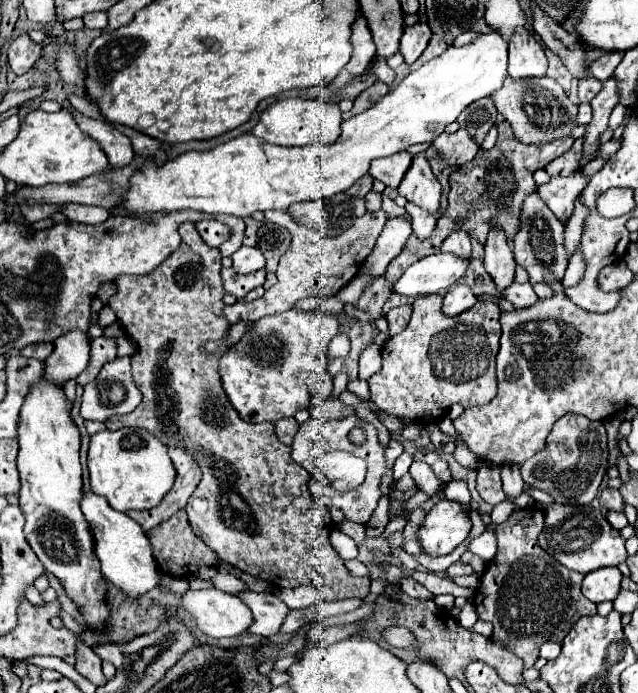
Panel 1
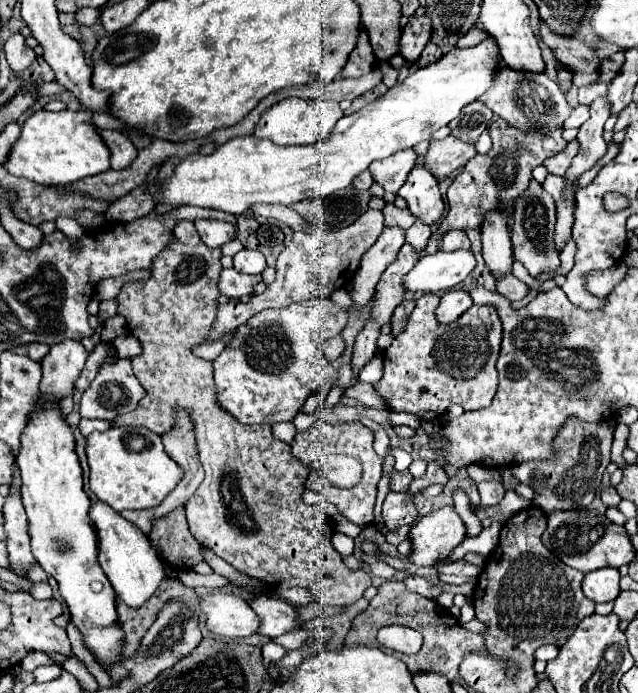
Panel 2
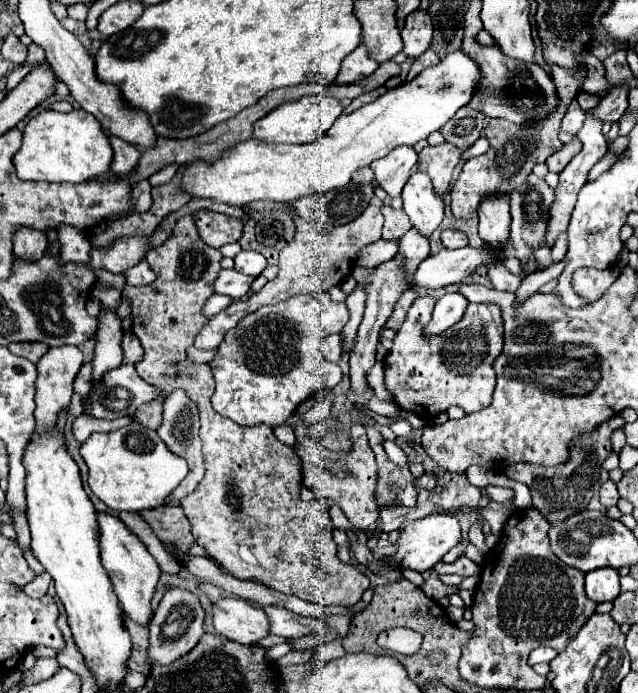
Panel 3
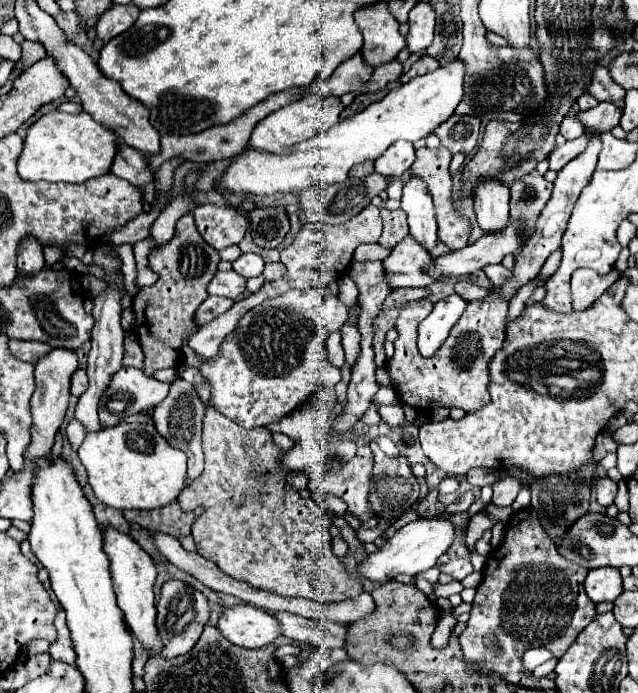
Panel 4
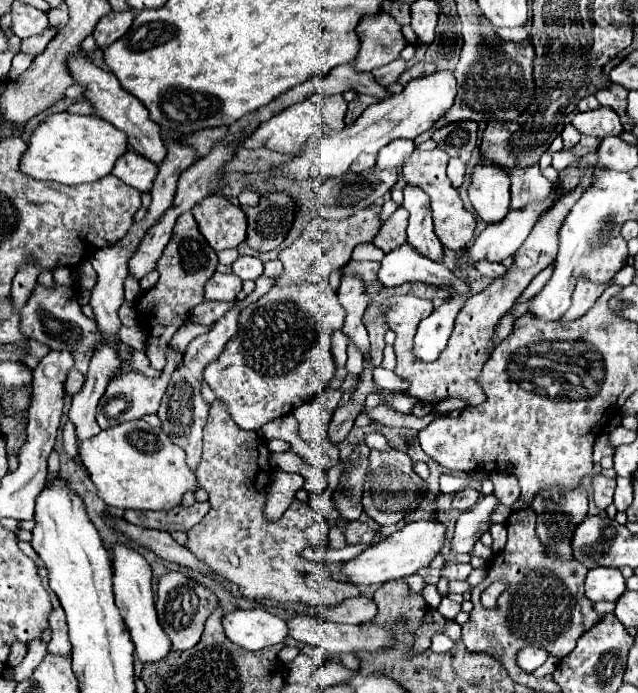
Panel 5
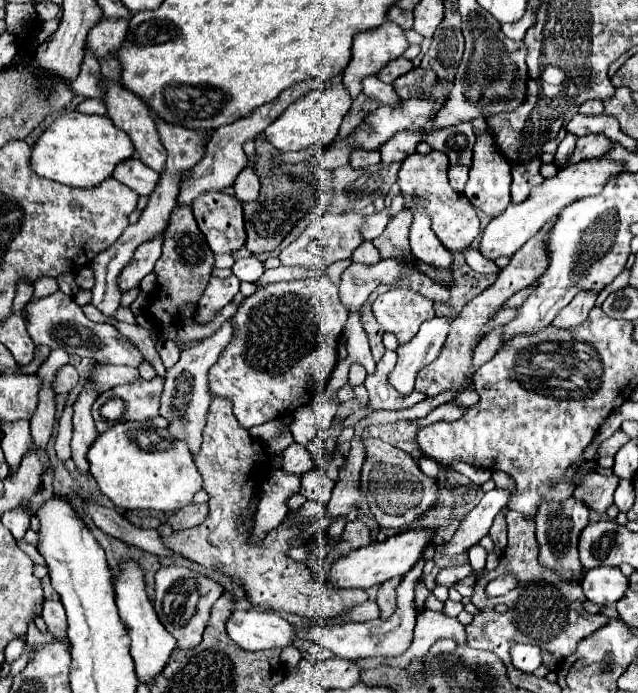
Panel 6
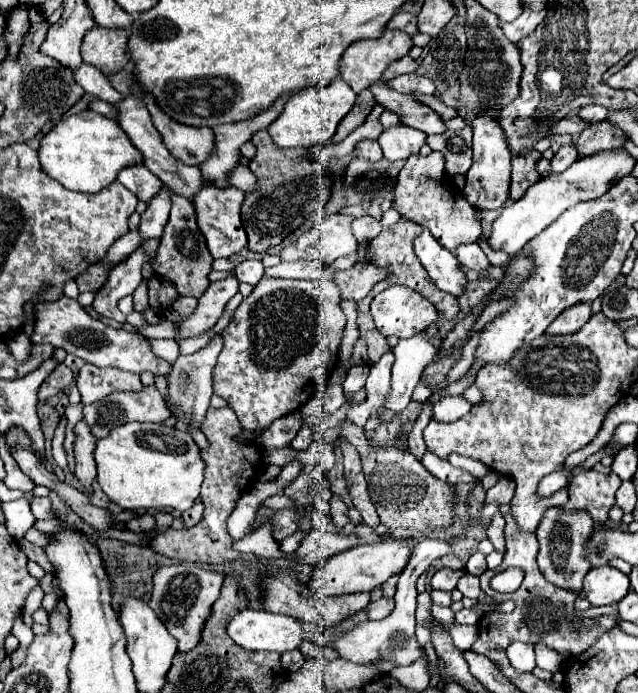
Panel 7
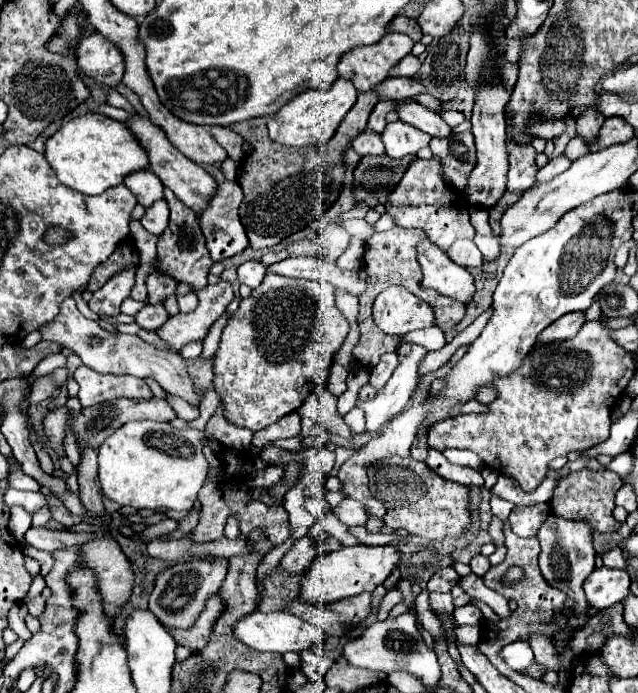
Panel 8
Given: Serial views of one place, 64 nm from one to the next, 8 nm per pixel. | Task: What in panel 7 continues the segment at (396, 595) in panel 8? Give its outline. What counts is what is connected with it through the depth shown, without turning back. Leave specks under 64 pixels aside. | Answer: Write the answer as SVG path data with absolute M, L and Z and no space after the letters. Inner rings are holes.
M380 598L378 602L370 602L368 608L366 608L368 620L386 618L386 616L392 612L392 606L394 606L394 602L392 602L392 600L386 600L386 598Z

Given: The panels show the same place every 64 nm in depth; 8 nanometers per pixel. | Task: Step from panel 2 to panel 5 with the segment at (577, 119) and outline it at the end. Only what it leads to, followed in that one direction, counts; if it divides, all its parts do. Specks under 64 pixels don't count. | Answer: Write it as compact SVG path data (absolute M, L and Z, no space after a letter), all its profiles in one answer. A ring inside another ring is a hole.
M564 124L564 130L562 130L562 140L564 140L564 146L574 146L576 140L580 140L580 132L572 126L572 124Z

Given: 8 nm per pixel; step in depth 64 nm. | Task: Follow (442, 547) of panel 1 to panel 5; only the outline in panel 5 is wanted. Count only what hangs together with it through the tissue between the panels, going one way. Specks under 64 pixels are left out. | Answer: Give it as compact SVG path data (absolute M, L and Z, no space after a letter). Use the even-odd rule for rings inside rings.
M438 520L410 522L404 528L400 528L398 532L394 532L392 536L388 536L386 540L364 550L360 556L348 560L342 568L342 574L348 578L348 582L364 584L364 586L384 584L384 582L394 580L394 578L410 576L410 574L416 574L422 568L430 566L434 556L440 554L444 540L446 540L446 524L442 524Z

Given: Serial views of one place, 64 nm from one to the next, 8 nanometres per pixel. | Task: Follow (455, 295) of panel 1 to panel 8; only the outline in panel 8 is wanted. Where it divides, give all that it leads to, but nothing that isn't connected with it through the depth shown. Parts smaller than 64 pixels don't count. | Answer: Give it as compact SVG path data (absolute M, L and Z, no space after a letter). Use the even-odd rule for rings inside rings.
M402 342L402 348L396 350L398 366L396 366L392 378L388 380L388 384L376 394L374 400L356 402L356 406L366 412L366 430L368 432L378 430L384 422L388 422L390 418L394 418L408 406L408 402L418 386L418 380L420 380L420 374L418 374L420 362L426 358L428 352L430 350L420 344Z

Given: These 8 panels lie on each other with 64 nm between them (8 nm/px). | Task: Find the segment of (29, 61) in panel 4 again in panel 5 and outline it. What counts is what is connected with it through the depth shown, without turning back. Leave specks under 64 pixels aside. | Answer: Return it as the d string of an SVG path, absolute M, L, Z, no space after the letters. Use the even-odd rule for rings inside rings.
M56 27L49 28L44 34L36 35L21 41L20 51L32 55L33 57L40 54L46 45L54 38L58 29Z

